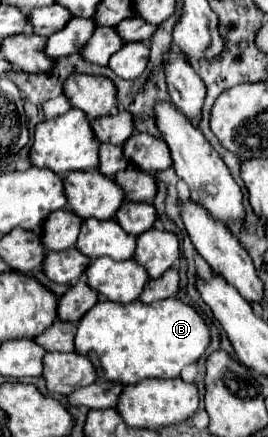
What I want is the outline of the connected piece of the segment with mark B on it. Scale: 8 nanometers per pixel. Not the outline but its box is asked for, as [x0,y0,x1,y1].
[74,298,210,384]

